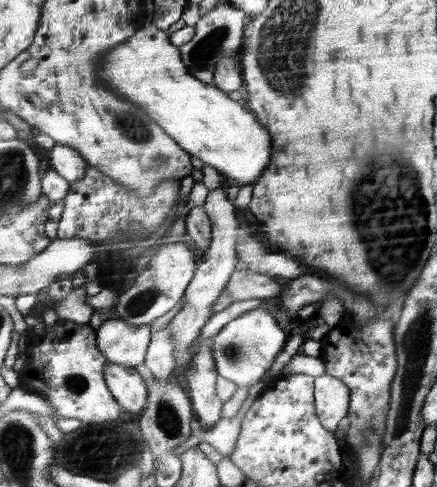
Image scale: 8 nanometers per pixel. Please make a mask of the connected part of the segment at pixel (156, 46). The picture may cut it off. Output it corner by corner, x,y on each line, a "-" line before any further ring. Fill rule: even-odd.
158,26
142,28
136,37
118,46
100,61
103,82
122,99
134,101
148,111
164,129
181,144
186,151
198,156
204,163
221,170
240,186
253,184
266,172
272,156
272,135
264,128
260,118
248,106
240,104
216,85
210,85
188,72
181,48
173,44
171,36

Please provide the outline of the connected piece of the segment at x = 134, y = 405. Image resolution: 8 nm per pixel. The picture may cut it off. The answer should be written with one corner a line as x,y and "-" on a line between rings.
110,361
106,365
106,382
124,410
144,412
149,403
150,390
144,376
135,366

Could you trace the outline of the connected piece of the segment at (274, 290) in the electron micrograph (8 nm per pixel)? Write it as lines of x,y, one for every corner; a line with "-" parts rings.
250,269
236,271
228,284
227,292
233,294
236,301
264,298
275,300
283,292
284,286
274,281
267,273

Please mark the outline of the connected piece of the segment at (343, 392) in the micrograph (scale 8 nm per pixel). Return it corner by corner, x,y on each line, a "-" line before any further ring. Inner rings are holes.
324,373
314,379
316,412
322,426
329,431
338,428
338,422
349,409
350,389
339,378

